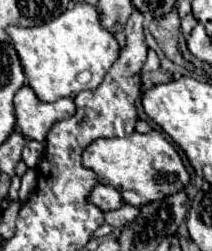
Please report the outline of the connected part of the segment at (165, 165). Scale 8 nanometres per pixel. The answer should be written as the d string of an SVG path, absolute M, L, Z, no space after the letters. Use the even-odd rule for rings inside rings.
M133 131L127 137L111 137L111 139L95 139L87 149L83 149L83 167L91 169L97 177L97 183L111 185L121 191L125 203L141 207L151 201L161 201L179 189L189 185L189 173L175 151L175 147L159 133L137 133ZM131 197L131 199L127 199Z

